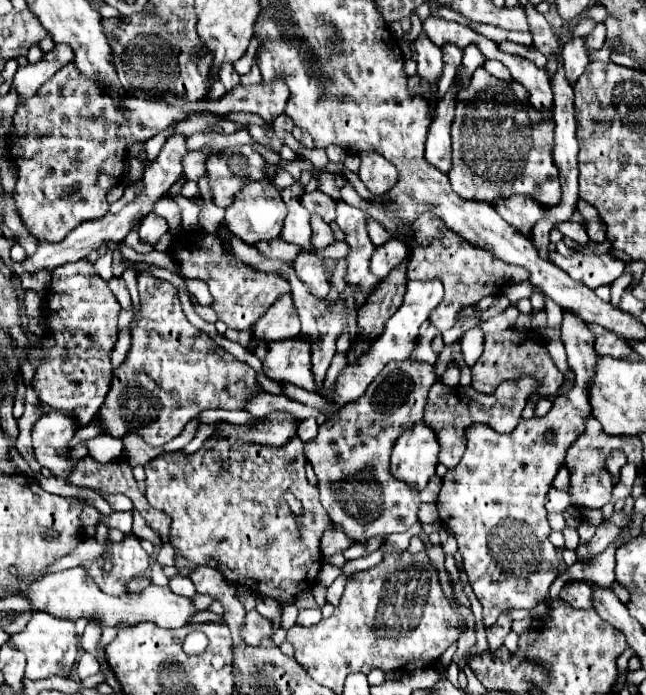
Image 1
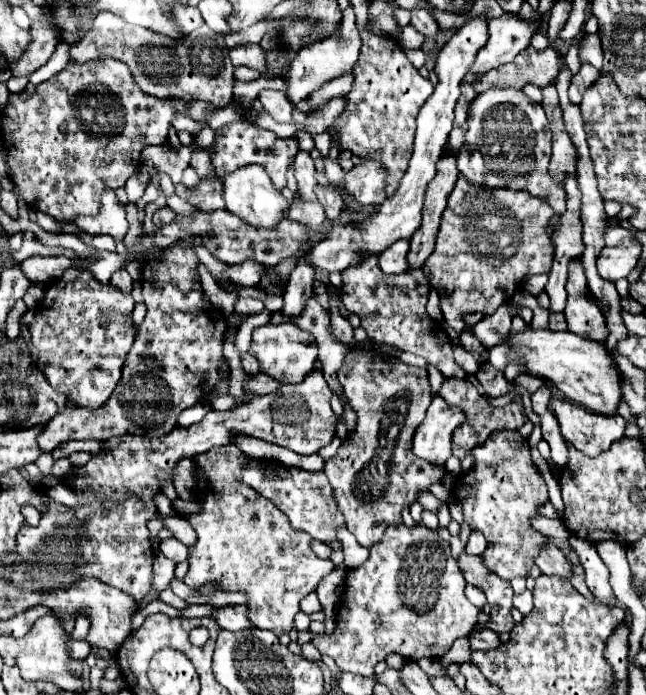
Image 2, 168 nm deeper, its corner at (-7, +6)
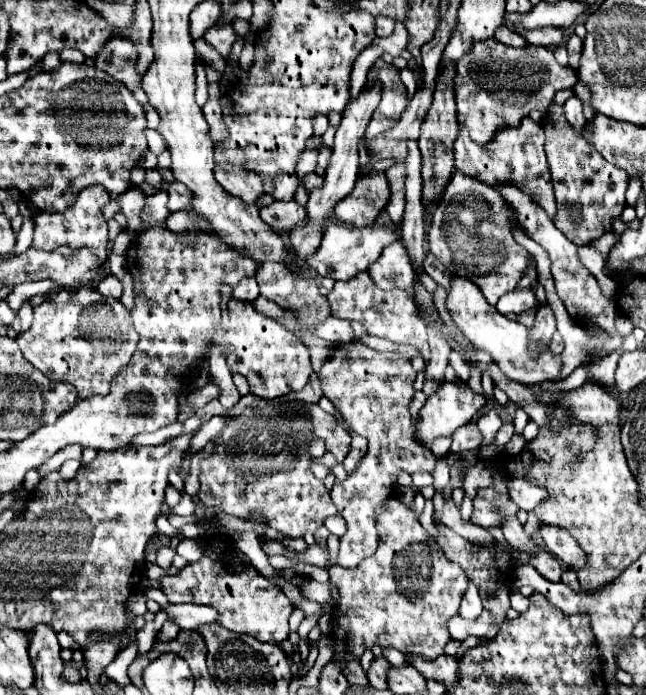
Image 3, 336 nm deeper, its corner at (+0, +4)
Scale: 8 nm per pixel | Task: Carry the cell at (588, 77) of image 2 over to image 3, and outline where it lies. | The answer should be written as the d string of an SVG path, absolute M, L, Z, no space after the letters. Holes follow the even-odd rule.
M573 95L571 99L567 99L567 103L563 105L565 109L565 119L567 123L571 123L571 127L583 135L583 129L585 129L585 117L583 117L583 105L581 105L581 99L577 95Z

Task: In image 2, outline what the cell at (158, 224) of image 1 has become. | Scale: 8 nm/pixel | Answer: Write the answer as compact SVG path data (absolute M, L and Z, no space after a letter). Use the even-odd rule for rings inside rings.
M162 207L162 209L158 209L158 211L154 213L152 221L154 221L154 225L160 229L160 227L164 227L164 225L170 225L170 221L174 221L174 217L176 217L176 213L174 213L170 207Z

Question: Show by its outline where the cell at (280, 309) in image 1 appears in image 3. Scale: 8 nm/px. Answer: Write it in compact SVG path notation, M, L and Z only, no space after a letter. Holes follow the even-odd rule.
M373 83L371 87L363 87L363 91L345 107L343 111L343 121L337 129L335 135L335 145L333 145L333 155L331 155L331 165L325 173L325 183L321 189L313 189L309 193L309 201L307 201L307 225L305 227L297 227L289 233L289 241L291 247L295 249L299 261L297 267L301 269L301 265L305 265L307 255L311 255L311 251L315 251L315 247L319 247L319 239L323 233L323 225L325 221L333 215L333 207L337 201L341 201L343 197L347 197L357 181L357 173L359 173L359 155L357 155L357 143L361 139L361 135L365 133L365 127L373 115L373 111L377 109L381 101L381 83Z

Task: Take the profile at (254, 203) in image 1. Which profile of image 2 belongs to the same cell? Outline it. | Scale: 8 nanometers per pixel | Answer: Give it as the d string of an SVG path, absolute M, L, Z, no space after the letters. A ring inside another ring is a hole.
M246 165L236 169L234 173L228 173L224 177L224 201L226 209L246 221L248 225L256 229L274 229L282 217L286 217L290 203L284 199L284 195L272 185L266 169L262 165Z

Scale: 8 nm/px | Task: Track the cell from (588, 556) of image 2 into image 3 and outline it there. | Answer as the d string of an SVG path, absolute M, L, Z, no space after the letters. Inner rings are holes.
M541 525L541 537L545 543L545 549L561 559L569 567L583 567L583 549L579 549L577 541L567 535L565 529L557 525Z

